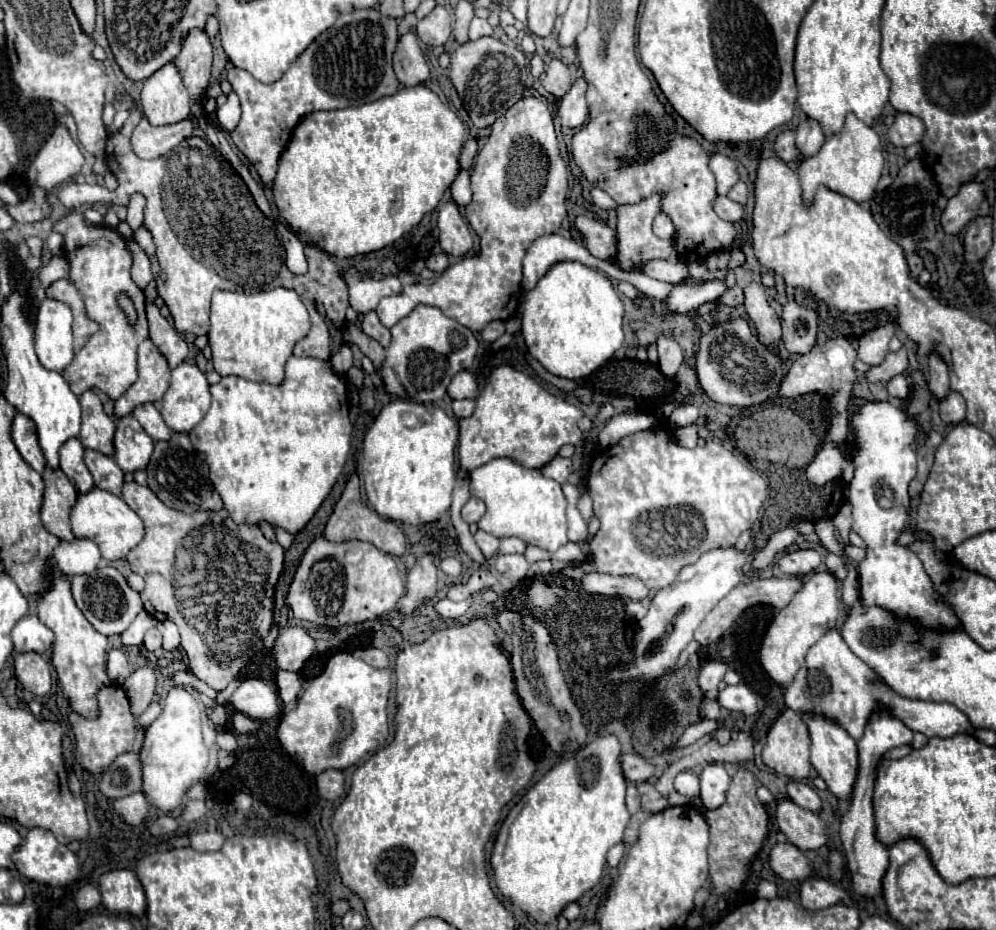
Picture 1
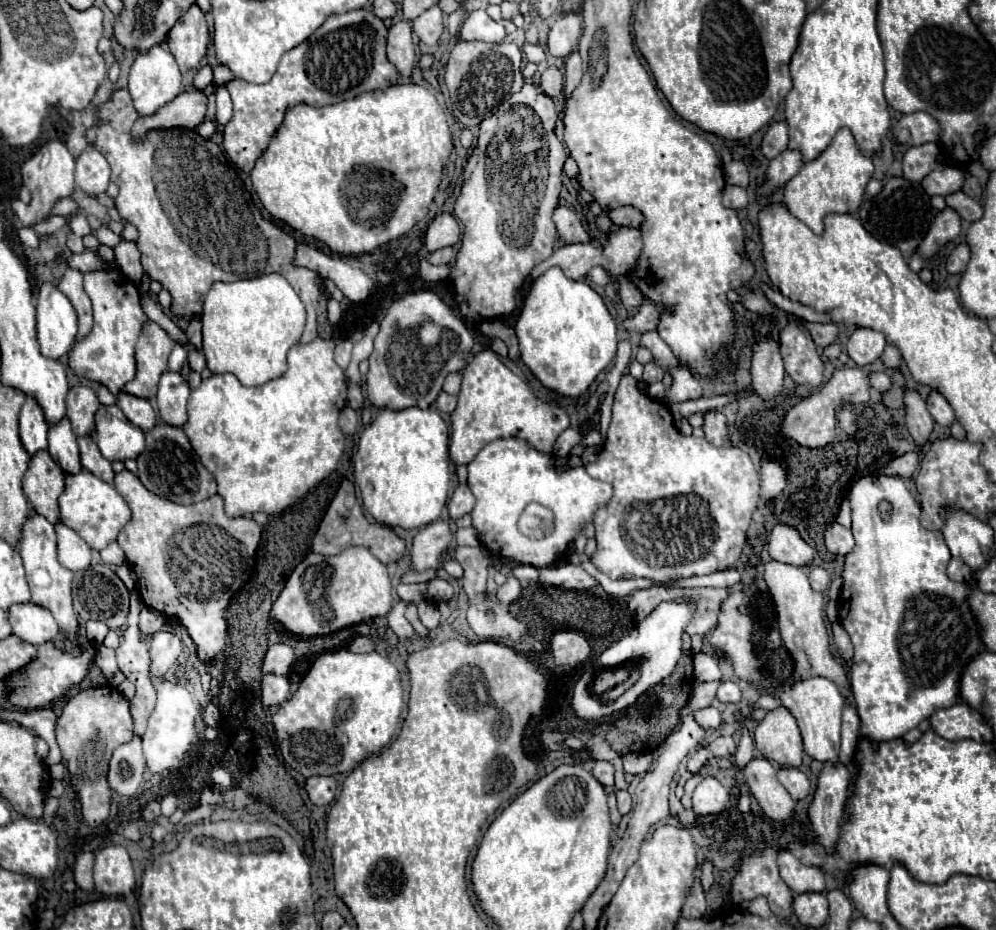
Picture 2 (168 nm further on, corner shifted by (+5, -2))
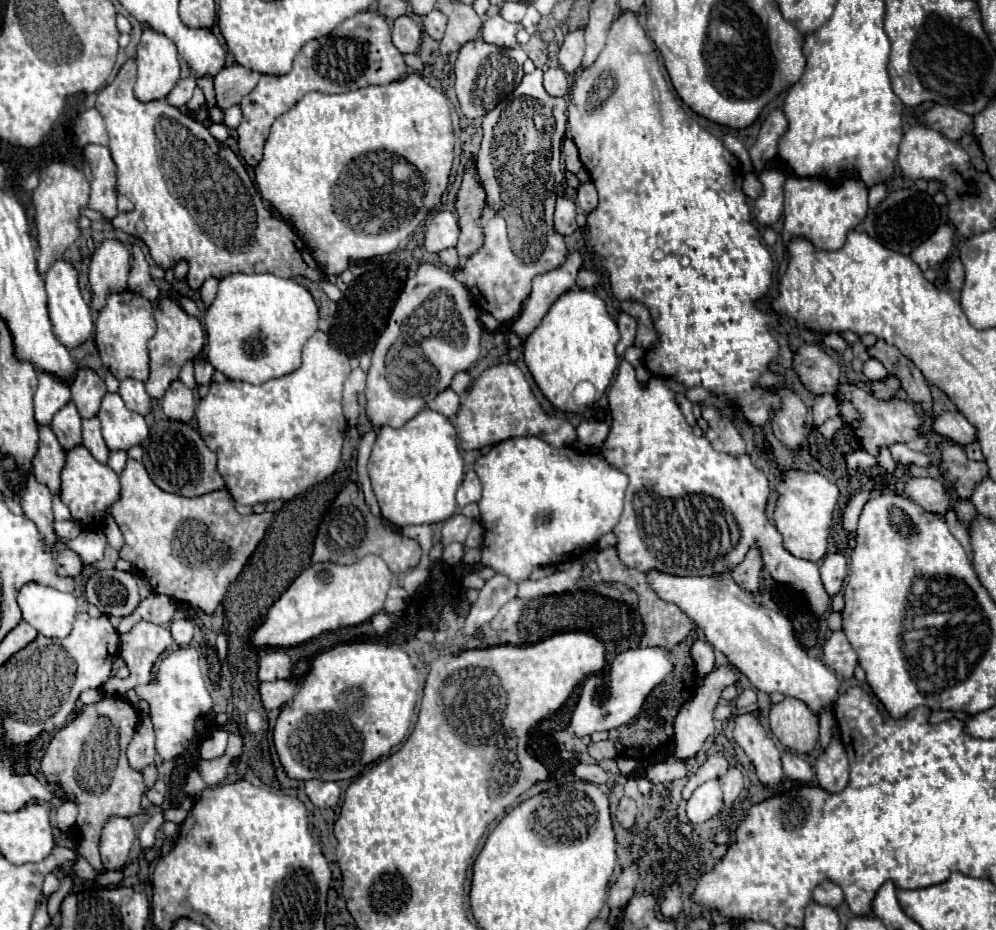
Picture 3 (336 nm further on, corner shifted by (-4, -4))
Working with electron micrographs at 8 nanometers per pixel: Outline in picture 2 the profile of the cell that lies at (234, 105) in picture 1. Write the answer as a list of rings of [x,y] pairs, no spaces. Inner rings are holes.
[[[224,86],[218,88],[218,90],[215,93],[215,96],[215,119],[217,119],[217,123],[225,125],[225,123],[229,123],[229,119],[231,119],[233,115],[233,103],[231,100],[231,96]]]

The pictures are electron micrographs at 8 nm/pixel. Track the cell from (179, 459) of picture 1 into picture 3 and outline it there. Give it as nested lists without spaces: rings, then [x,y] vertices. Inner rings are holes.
[[[170,419],[154,423],[150,427],[148,439],[142,443],[142,449],[142,465],[146,467],[148,475],[152,475],[152,481],[164,491],[172,491],[184,497],[200,497],[208,491],[224,489],[224,479],[216,469],[216,455],[204,445],[198,431],[188,423]]]

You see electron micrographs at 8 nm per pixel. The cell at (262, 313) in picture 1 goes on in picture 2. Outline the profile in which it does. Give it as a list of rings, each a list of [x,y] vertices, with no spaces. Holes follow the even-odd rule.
[[[269,273],[235,283],[223,281],[213,283],[203,303],[201,321],[203,321],[203,353],[207,359],[207,367],[213,373],[233,373],[243,385],[253,387],[277,379],[287,371],[287,351],[295,343],[299,343],[305,327],[305,305],[283,275]]]

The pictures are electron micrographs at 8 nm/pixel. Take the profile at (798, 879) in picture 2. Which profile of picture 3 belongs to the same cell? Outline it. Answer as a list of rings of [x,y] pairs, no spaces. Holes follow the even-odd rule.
[[[824,881],[814,889],[814,901],[820,905],[830,905],[830,907],[838,907],[844,901],[844,893],[842,889],[832,883],[832,881]]]

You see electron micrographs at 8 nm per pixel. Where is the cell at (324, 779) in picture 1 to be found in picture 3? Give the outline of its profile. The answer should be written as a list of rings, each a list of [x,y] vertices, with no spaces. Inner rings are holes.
[[[310,779],[306,781],[306,795],[316,807],[336,807],[340,801],[340,787],[334,781]]]

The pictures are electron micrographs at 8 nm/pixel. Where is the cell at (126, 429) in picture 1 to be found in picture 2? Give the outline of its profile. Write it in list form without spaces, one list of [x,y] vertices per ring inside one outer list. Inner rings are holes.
[[[101,405],[95,413],[95,443],[105,459],[135,459],[143,451],[143,437],[143,431],[127,421],[117,405]]]

